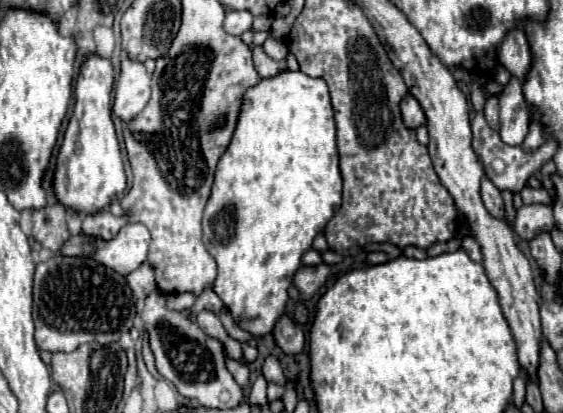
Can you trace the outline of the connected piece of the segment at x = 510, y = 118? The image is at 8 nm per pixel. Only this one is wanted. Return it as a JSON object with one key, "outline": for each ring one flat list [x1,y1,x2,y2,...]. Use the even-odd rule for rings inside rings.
{"outline":[[511,77,499,95,501,139,507,145,521,145,529,131,529,109,521,93,521,81]]}

